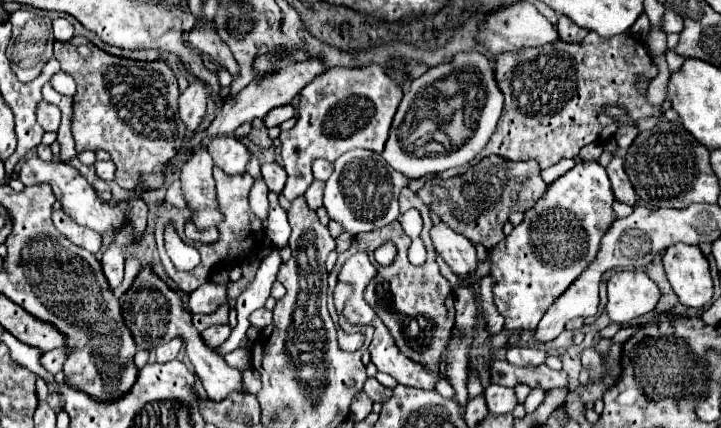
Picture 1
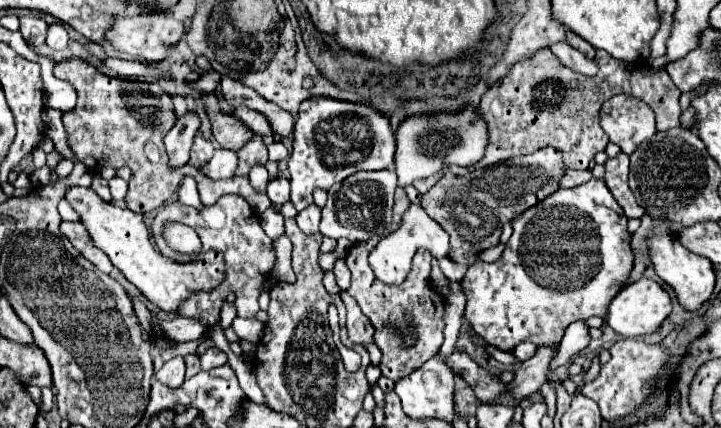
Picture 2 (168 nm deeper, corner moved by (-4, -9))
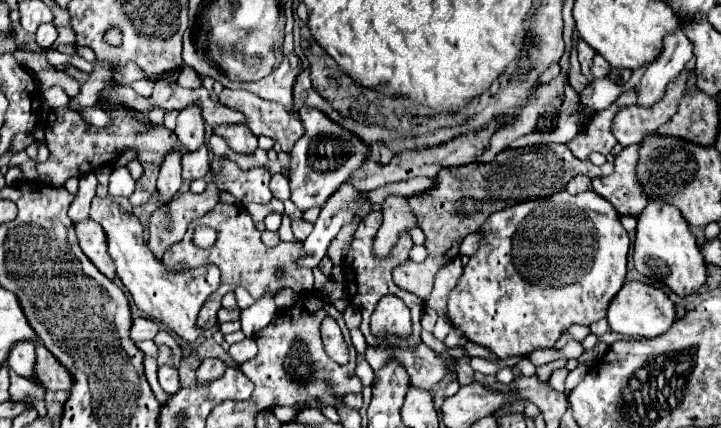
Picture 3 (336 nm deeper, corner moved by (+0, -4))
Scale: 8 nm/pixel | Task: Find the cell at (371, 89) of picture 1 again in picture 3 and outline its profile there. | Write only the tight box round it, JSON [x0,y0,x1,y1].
[290,108,370,210]

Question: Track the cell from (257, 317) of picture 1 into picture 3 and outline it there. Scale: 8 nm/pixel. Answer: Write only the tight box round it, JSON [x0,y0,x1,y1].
[164,202,314,330]

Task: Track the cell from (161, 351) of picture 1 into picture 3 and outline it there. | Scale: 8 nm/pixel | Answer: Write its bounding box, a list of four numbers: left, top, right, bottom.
[158,364,180,394]

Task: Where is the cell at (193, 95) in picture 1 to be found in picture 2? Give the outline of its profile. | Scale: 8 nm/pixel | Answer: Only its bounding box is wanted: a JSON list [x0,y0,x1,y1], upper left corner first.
[164,113,200,169]

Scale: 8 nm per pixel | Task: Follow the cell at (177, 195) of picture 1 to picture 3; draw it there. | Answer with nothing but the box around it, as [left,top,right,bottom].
[190,160,272,204]

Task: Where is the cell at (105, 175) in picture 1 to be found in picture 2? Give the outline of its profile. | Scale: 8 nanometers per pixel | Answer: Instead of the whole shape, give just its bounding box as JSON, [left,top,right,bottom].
[110,177,128,201]

